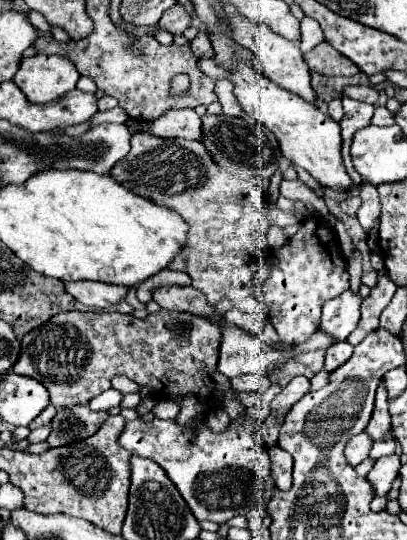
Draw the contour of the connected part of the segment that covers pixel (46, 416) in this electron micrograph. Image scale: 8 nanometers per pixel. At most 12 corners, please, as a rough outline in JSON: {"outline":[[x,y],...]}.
{"outline":[[44,408],[34,424],[28,424],[30,430],[50,424],[52,414],[56,414],[56,408]]}

